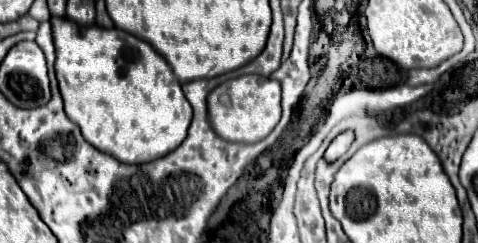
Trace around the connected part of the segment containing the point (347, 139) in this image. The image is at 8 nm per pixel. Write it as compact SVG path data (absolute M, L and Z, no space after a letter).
M342 133L342 135L338 135L338 137L330 143L330 147L326 149L324 159L326 159L328 163L334 163L338 157L342 157L342 155L348 151L348 145L352 143L352 139L354 139L352 133Z

